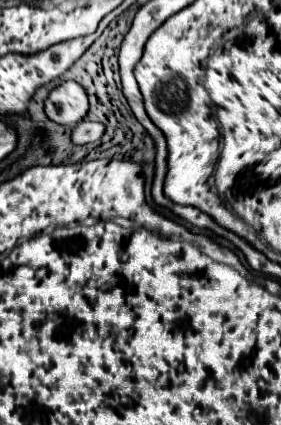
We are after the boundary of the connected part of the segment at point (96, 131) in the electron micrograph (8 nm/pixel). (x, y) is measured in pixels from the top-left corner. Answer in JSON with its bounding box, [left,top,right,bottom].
[72,120,106,144]

